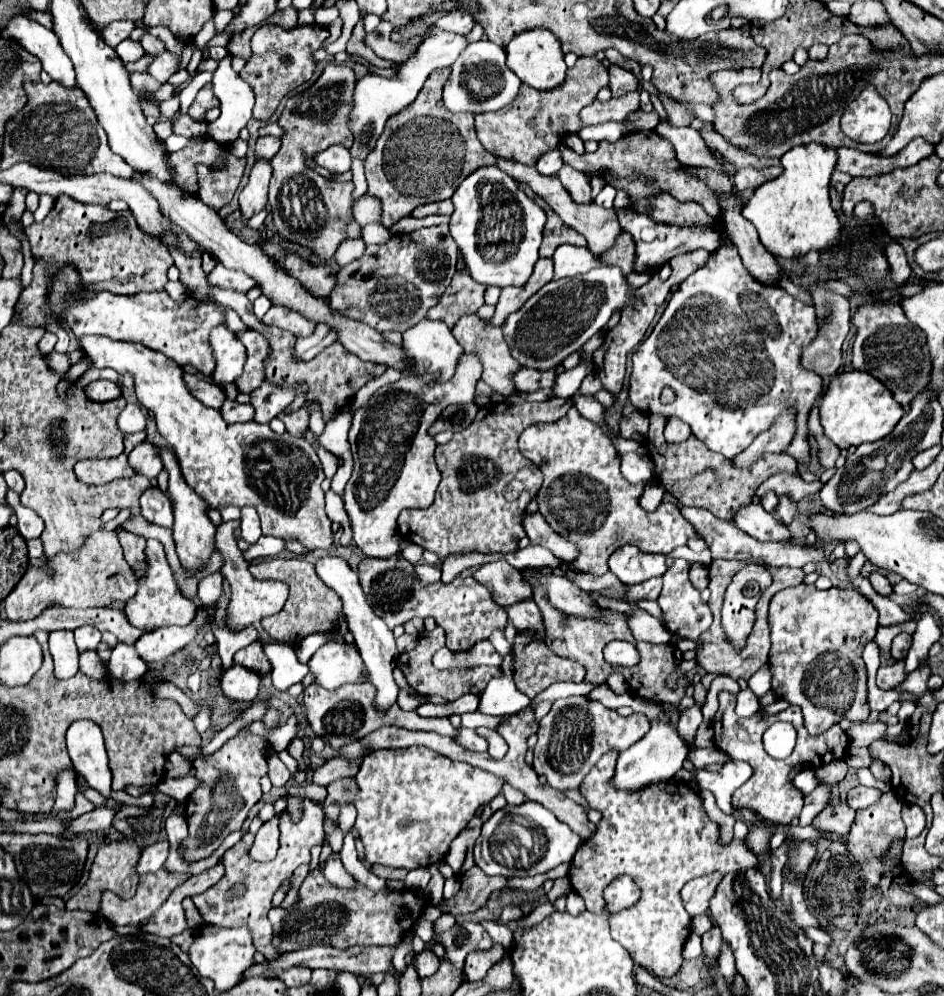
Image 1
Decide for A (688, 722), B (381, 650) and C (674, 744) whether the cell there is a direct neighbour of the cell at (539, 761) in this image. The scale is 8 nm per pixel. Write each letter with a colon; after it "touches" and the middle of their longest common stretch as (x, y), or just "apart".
A: apart
B: apart
C: touches (641, 736)

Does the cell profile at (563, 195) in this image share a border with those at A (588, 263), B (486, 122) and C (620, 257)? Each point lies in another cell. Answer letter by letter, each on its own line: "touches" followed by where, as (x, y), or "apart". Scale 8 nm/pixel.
A: touches (590, 251)
B: touches (515, 160)
C: touches (612, 245)

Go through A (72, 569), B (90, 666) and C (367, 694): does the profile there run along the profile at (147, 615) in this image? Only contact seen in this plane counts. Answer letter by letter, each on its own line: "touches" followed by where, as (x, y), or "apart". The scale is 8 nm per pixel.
A: touches (135, 590)
B: apart
C: apart

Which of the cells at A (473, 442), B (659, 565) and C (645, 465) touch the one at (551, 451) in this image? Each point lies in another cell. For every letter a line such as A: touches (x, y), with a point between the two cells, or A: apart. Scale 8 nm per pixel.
A: touches (529, 458)
B: touches (638, 548)
C: touches (623, 476)

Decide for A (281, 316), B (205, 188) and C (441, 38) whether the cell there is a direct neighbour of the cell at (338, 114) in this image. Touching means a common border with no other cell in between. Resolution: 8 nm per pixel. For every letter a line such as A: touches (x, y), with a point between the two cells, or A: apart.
A: apart
B: apart
C: touches (350, 113)

